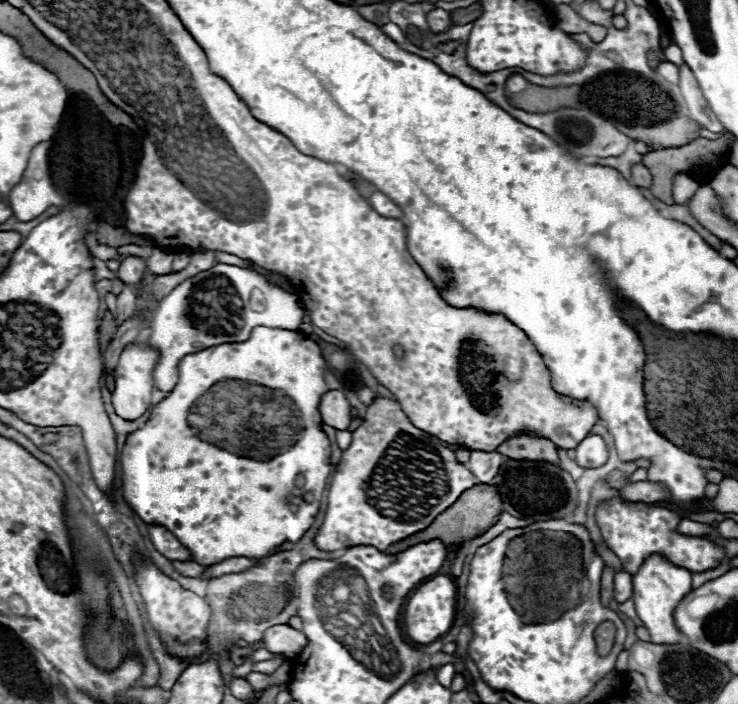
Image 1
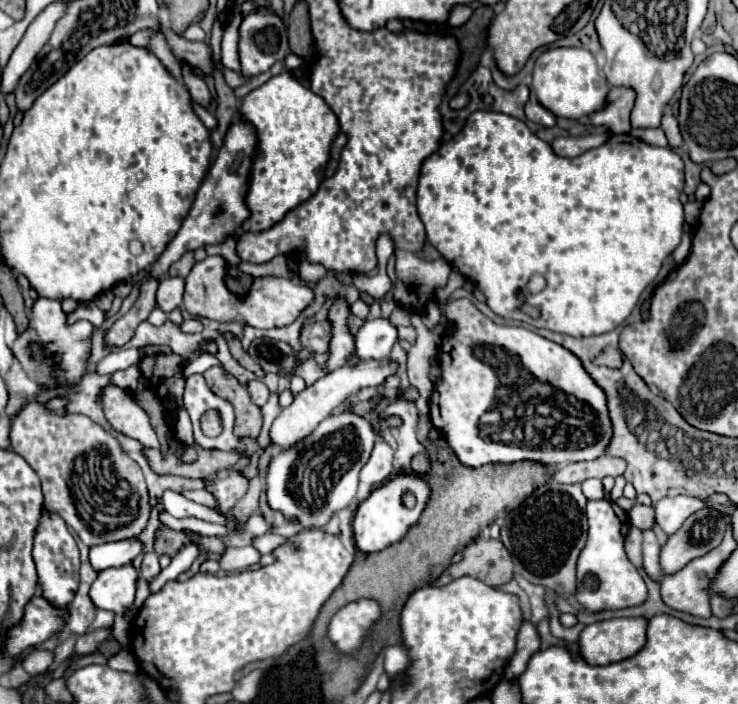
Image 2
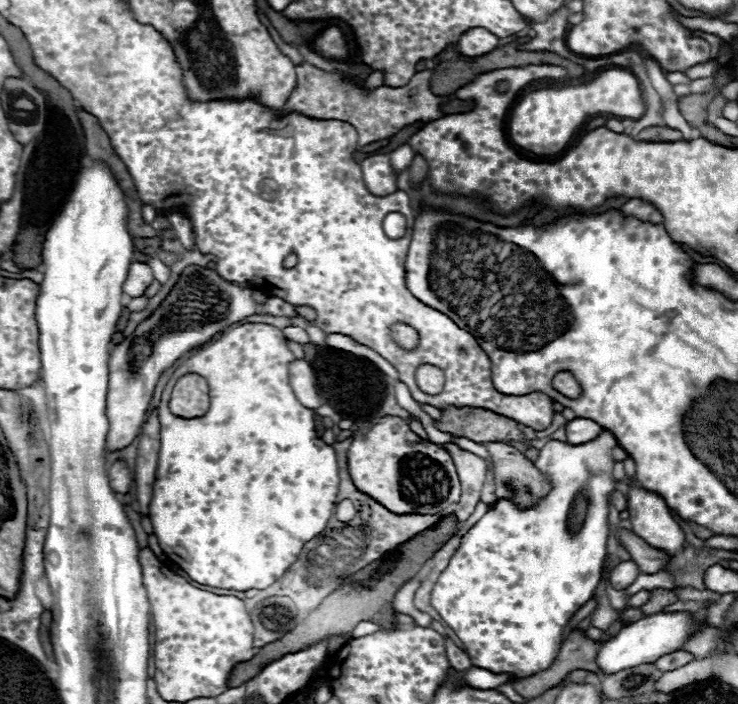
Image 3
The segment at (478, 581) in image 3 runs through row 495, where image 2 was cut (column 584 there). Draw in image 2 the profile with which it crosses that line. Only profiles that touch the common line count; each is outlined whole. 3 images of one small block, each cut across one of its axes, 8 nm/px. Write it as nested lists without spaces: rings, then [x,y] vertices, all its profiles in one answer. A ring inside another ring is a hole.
[[[592,500],[586,506],[588,514],[588,540],[578,558],[578,602],[588,612],[622,610],[638,606],[646,600],[648,590],[638,568],[628,560],[624,549],[625,537],[630,529],[628,513],[610,500]]]

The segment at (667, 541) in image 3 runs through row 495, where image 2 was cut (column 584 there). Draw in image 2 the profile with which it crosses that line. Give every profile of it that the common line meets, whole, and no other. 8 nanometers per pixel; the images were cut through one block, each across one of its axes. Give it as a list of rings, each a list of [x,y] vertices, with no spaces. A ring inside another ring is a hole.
[[[612,618],[586,626],[580,634],[580,654],[590,664],[612,664],[634,656],[646,644],[646,618]]]

